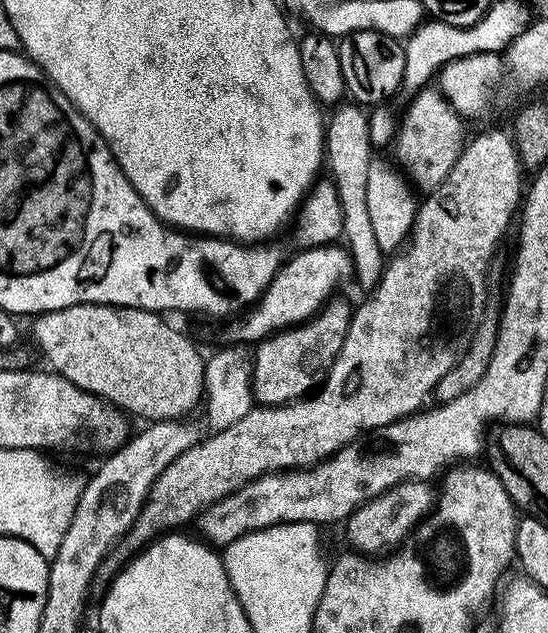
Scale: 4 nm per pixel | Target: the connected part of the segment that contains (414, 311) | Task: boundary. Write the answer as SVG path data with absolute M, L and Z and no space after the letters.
M492 128L489 132L478 133L473 140L471 137L465 143L458 162L454 162L454 170L450 170L450 174L446 174L446 182L442 182L442 186L438 186L433 192L427 193L423 197L424 201L423 199L419 201L411 235L403 247L385 263L382 278L375 281L373 288L376 289L369 294L368 300L362 301L360 305L358 303L355 305L352 313L352 321L346 330L346 338L344 339L342 350L338 354L336 361L333 362L332 369L329 370L327 378L320 385L318 391L315 394L309 394L301 399L294 400L291 404L254 406L245 416L238 418L238 422L234 422L234 426L230 426L221 432L213 432L205 435L194 446L190 446L190 450L186 450L186 454L178 454L178 458L174 458L174 462L170 462L170 466L166 466L166 470L162 470L162 474L158 474L154 486L150 486L148 496L144 499L143 506L140 507L140 513L136 521L132 523L128 532L121 537L120 543L106 554L102 565L102 576L105 576L105 581L110 582L114 579L125 561L133 554L139 552L141 548L151 544L157 536L163 536L173 530L183 529L185 527L183 524L187 520L195 521L200 513L204 512L214 502L218 502L230 494L234 494L234 490L246 486L254 478L267 476L269 472L286 472L298 468L311 468L313 464L319 464L321 460L328 459L338 449L345 448L347 444L361 439L365 434L371 434L377 428L385 428L387 424L392 424L395 420L400 420L404 416L411 416L413 412L417 411L425 403L423 400L427 396L431 397L433 395L435 386L442 378L442 374L446 374L446 370L450 370L459 362L460 355L468 349L468 343L472 340L472 336L476 333L476 327L480 325L480 320L484 317L484 309L489 303L488 267L492 264L492 255L496 252L496 243L503 238L504 231L508 228L508 223L511 220L513 223L514 217L517 215L518 209L522 204L520 172L522 173L522 165L519 154L516 152L516 142L509 133L507 136L506 133Z

